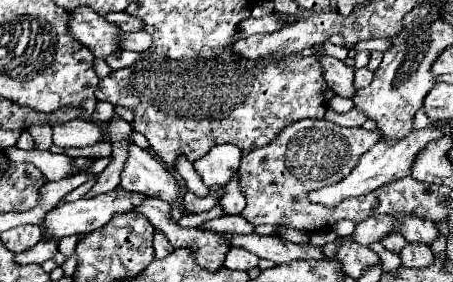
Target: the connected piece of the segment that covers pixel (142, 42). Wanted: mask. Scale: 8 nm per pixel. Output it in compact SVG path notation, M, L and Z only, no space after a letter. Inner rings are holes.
M147 31L129 33L129 35L125 37L125 41L121 41L121 43L123 43L123 49L139 51L139 53L143 53L143 51L147 51L147 49L153 47L153 43L151 43L151 35L149 35Z

